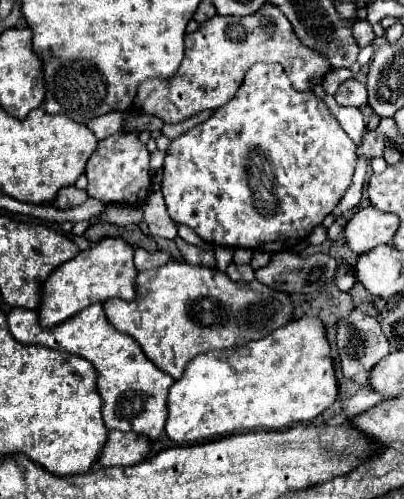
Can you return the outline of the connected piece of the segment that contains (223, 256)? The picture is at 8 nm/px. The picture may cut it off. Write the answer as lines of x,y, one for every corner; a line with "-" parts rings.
215,248
215,256
217,256
217,268
219,268
221,272
225,272
227,266
231,264
233,250
229,250
229,248

